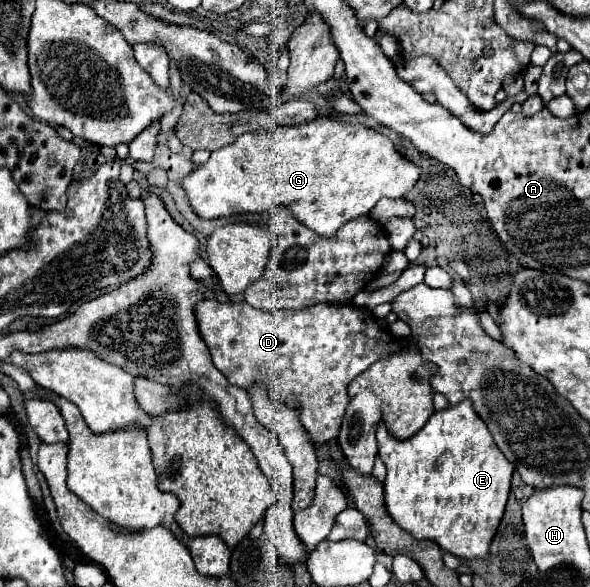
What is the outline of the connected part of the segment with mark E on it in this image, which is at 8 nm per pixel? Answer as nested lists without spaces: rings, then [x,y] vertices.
[[[464,399],[458,405],[450,405],[450,409],[436,411],[426,421],[426,425],[408,439],[396,439],[380,421],[376,437],[378,455],[388,469],[384,479],[384,499],[392,519],[396,519],[398,525],[414,533],[418,539],[434,539],[444,551],[460,559],[486,557],[494,531],[502,519],[504,505],[508,501],[514,465],[502,455],[486,423],[472,409],[472,403]]]

